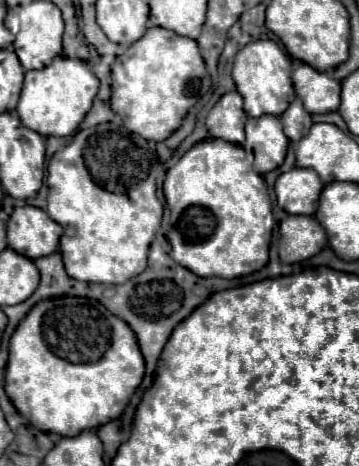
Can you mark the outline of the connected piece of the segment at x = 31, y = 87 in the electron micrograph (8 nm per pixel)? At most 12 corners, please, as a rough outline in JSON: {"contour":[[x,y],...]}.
{"contour":[[56,56],[26,72],[16,112],[42,136],[70,136],[98,78]]}

